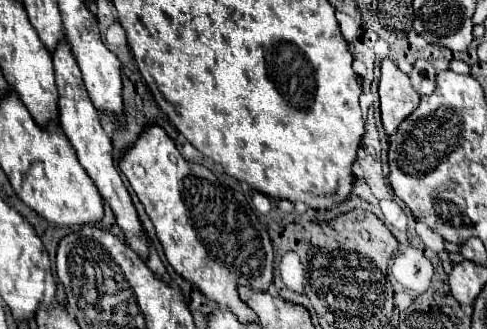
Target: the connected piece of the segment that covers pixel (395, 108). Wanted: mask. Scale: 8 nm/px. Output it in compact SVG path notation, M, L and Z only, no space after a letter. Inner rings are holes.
M389 59L381 63L379 97L383 129L387 135L395 135L397 127L419 107L419 93L411 87L409 77Z

